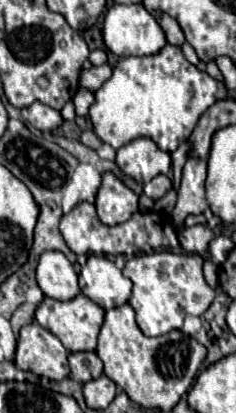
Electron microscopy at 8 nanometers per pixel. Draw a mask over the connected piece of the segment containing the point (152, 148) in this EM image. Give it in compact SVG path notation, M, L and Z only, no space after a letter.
M141 137L117 149L115 163L125 175L133 177L137 183L147 183L155 175L169 173L171 155L161 151L151 139Z

